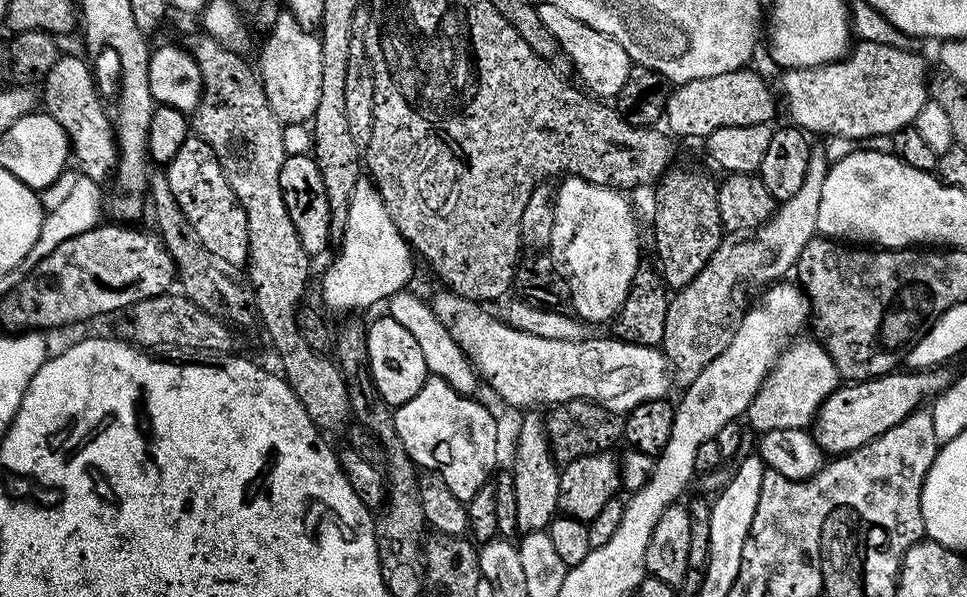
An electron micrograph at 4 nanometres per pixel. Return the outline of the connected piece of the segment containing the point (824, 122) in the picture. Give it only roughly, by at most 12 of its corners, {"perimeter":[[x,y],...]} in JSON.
{"perimeter":[[860,40],[783,73],[793,125],[863,142],[928,103],[919,51]]}

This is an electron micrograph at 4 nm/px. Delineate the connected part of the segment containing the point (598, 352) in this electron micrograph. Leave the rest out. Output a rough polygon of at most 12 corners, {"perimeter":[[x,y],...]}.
{"perimeter":[[445,288],[428,300],[514,408],[665,399],[660,348],[519,331]]}

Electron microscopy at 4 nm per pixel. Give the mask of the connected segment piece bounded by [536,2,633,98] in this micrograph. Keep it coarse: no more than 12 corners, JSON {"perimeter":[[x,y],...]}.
{"perimeter":[[536,4],[593,97],[615,98],[633,62],[614,38]]}

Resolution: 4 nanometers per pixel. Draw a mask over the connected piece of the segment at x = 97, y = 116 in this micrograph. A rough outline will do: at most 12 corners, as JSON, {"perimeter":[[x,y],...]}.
{"perimeter":[[61,55],[43,107],[68,136],[79,171],[113,175],[114,120],[87,62]]}

